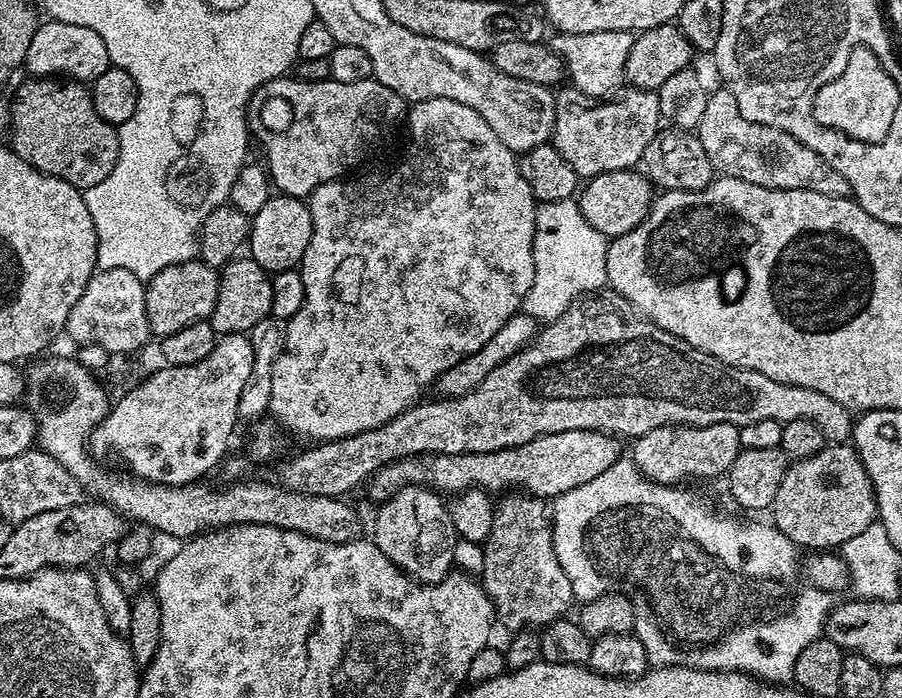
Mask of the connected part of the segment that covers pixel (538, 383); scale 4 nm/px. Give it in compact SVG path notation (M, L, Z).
M601 290L595 294L585 294L576 300L558 317L557 320L549 320L537 331L536 336L529 342L525 348L518 350L518 354L510 354L502 366L494 366L490 374L470 394L459 396L458 398L436 398L433 404L424 404L417 402L408 408L402 414L398 414L390 422L378 426L374 430L366 430L362 434L347 436L341 440L325 440L317 443L315 446L308 446L305 452L300 452L293 458L289 464L284 464L280 468L280 473L274 476L275 483L280 484L283 488L288 488L291 492L301 492L311 496L334 496L337 498L347 497L347 492L352 492L360 483L363 485L379 468L384 468L387 464L392 464L396 460L406 460L409 458L424 458L429 454L438 456L457 456L467 452L497 452L503 448L513 448L522 446L530 442L536 436L545 436L546 434L558 434L566 430L594 430L595 432L606 432L610 436L617 438L635 438L654 430L663 424L697 424L698 426L710 426L711 424L749 424L750 422L763 422L765 418L777 420L779 424L794 422L795 420L809 420L822 430L825 441L828 444L846 444L852 439L852 426L854 423L853 413L842 402L834 402L834 398L828 397L827 394L818 394L818 390L810 390L802 386L790 386L789 384L779 384L774 382L774 378L766 378L766 374L758 374L758 370L746 370L738 366L730 366L718 358L714 358L709 352L698 350L690 346L682 338L662 330L654 322L645 320L635 308L631 307L625 296L619 296L618 293L611 290Z

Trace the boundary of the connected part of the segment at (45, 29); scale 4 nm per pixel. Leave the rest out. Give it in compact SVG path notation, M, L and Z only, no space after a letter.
M48 18L37 27L31 39L30 50L26 52L23 67L29 68L36 78L67 78L72 82L91 82L97 80L112 67L106 42L102 42L96 31L87 26L74 26L70 22L58 22Z

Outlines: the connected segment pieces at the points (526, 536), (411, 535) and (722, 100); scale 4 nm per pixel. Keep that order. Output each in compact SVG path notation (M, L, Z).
M519 490L509 491L495 501L494 522L490 526L490 534L483 541L484 576L482 583L484 592L492 600L494 616L508 627L508 630L540 630L561 619L564 612L574 604L572 583L566 578L566 570L562 570L562 562L558 562L558 554L554 550L552 537L552 518L549 509L544 508L545 501L539 496L529 496Z
M409 484L377 508L380 509L376 512L376 525L371 535L378 550L421 584L437 584L444 580L453 567L452 559L458 545L456 528L448 513L445 497L427 486Z
M723 86L717 88L718 88L717 92L714 92L714 90L708 92L708 101L706 102L706 110L704 110L704 114L701 115L700 123L698 125L698 135L700 141L702 142L702 150L706 150L706 154L710 154L710 158L712 159L713 165L715 165L715 167L719 169L719 171L723 173L723 175L737 176L739 180L745 180L746 182L754 182L758 186L766 186L767 188L777 188L778 190L814 190L818 194L830 194L831 196L847 196L847 197L852 196L852 187L850 186L850 182L846 182L846 178L842 178L842 174L838 174L838 170L834 170L834 166L830 166L829 164L826 163L826 161L824 161L824 159L821 158L821 156L816 154L814 150L810 150L810 146L802 146L802 142L798 142L798 138L794 138L790 134L786 134L786 130L774 130L774 126L762 126L758 122L750 122L746 118L742 118L742 114L738 110L738 102L734 102L734 94L730 94L730 90Z

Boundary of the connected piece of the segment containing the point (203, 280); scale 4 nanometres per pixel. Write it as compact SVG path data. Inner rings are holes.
M199 258L168 266L166 270L154 274L146 282L144 290L149 333L156 338L169 336L174 334L174 330L182 330L182 326L208 320L214 310L214 302L218 302L219 285L217 269Z

